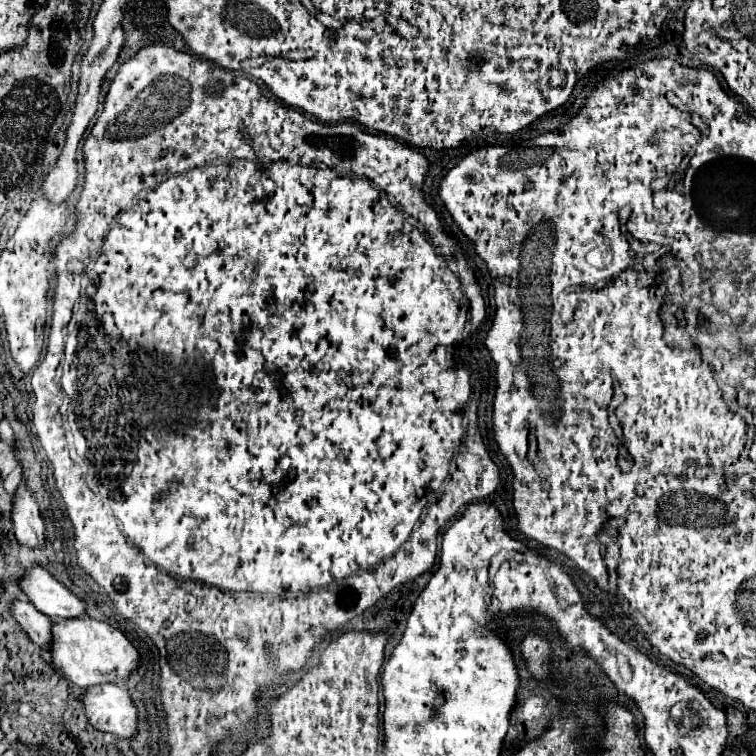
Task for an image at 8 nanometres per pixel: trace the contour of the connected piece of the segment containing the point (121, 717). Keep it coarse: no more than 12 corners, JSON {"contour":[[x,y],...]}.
{"contour":[[124,683],[90,687],[80,701],[94,729],[136,737]]}

